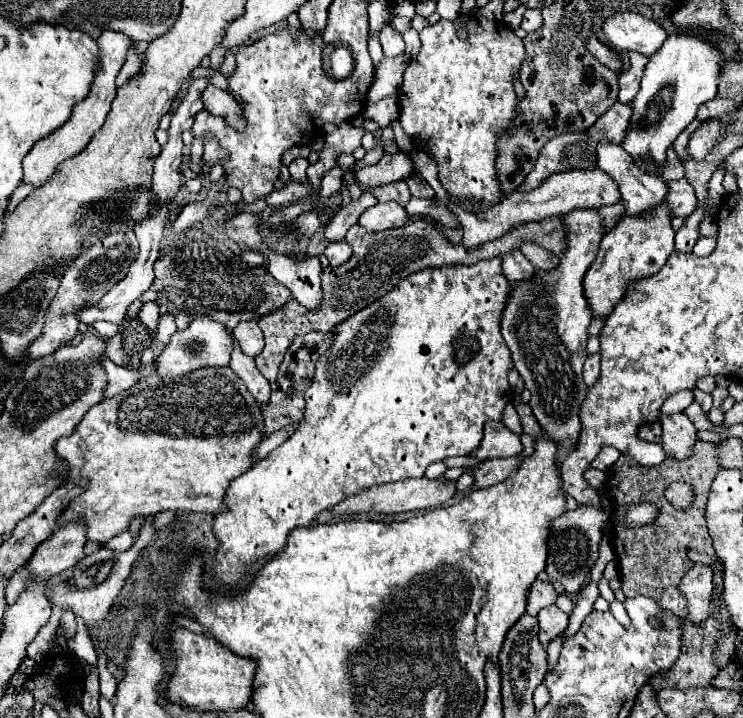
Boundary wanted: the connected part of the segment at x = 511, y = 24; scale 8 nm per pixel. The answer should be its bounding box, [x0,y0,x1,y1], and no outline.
[502,5,527,31]

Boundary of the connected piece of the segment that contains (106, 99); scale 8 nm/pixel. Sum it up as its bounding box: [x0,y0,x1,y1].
[23,29,133,187]

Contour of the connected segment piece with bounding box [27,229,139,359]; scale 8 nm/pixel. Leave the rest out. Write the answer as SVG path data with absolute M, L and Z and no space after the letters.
M119 229L111 235L107 235L105 239L97 241L93 247L85 249L63 273L57 295L53 297L51 307L47 307L47 319L43 325L43 333L35 339L35 343L31 343L27 347L27 357L39 359L39 357L51 355L63 343L71 341L79 333L79 329L77 329L79 321L75 317L77 311L87 305L95 305L105 293L109 293L109 289L115 287L127 275L127 269L129 269L131 261L137 257L137 251L139 251L139 245L133 235L133 229L125 229L125 231Z

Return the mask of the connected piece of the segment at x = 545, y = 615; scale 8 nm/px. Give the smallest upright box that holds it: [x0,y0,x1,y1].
[537,605,567,645]

